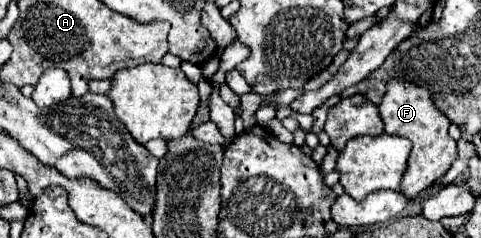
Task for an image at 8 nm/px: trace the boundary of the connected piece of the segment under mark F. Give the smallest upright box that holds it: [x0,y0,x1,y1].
[378,78,456,198]

